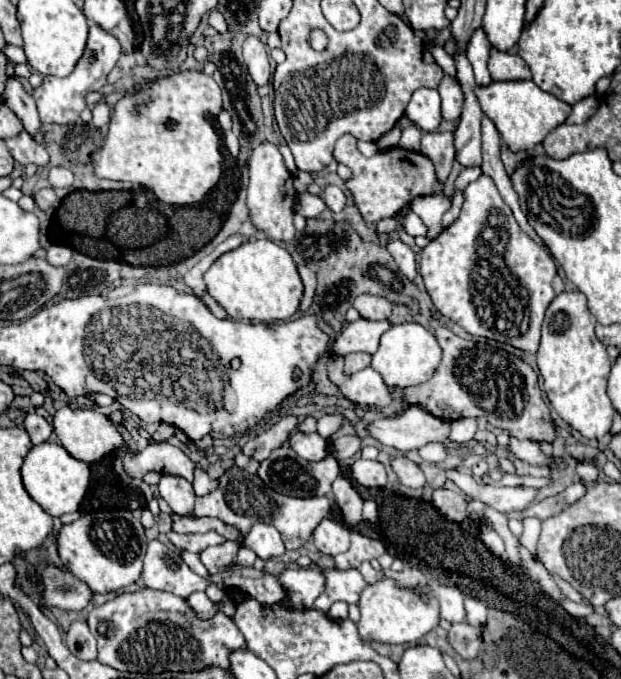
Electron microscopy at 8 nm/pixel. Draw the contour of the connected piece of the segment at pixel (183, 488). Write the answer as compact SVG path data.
M164 475L160 479L160 483L158 483L158 491L160 491L160 497L172 509L172 513L176 513L176 515L190 515L192 517L194 499L196 499L192 483L188 483L182 477Z

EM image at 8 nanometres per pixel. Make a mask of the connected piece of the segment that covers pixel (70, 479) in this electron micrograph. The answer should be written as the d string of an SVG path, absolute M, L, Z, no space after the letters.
M44 441L34 445L22 463L22 483L28 495L52 517L60 517L64 513L74 513L88 489L90 483L90 469L86 463L74 459L62 445Z

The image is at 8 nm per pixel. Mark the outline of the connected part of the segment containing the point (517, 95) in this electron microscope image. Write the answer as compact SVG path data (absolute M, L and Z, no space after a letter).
M496 81L488 87L476 87L474 95L478 95L478 103L484 115L496 125L502 143L506 143L508 149L514 153L532 149L542 143L542 139L554 127L562 125L572 111L570 105L542 91L534 81Z

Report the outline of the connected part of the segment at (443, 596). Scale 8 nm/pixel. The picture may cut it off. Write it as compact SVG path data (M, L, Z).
M432 583L432 591L440 601L440 615L442 619L450 623L462 623L466 621L466 609L464 609L464 595L456 587L436 585Z

